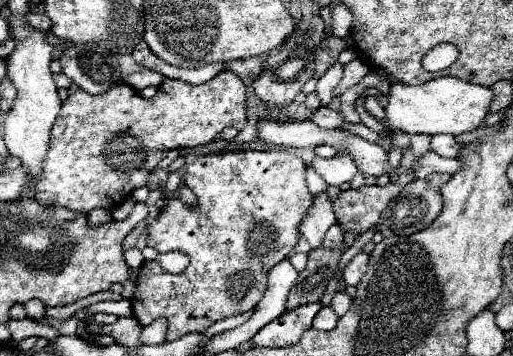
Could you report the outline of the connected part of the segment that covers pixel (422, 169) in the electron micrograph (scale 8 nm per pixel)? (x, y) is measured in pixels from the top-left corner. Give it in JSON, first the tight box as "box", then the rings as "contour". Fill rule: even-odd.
{"box":[413,152,461,180],"contour":[[[435,152],[423,154],[421,160],[413,162],[413,178],[421,180],[433,172],[447,172],[447,174],[455,174],[461,168],[461,164],[455,158],[441,158]]]}

